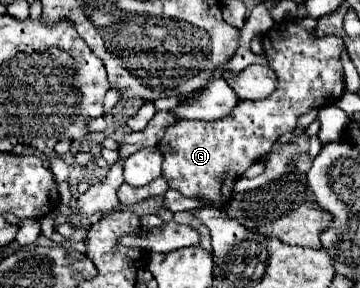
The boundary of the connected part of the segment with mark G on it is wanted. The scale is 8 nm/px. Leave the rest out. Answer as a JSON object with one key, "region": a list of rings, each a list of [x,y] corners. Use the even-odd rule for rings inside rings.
{"region":[[[284,18],[276,22],[262,40],[262,50],[276,74],[276,90],[264,98],[264,100],[238,100],[234,110],[214,122],[200,122],[200,120],[178,120],[174,122],[164,138],[160,140],[158,148],[164,156],[164,170],[162,174],[168,180],[168,186],[172,190],[182,192],[184,196],[204,196],[208,198],[208,206],[226,206],[234,188],[234,182],[244,174],[248,166],[258,162],[262,156],[266,156],[274,144],[274,140],[284,134],[292,132],[298,124],[298,118],[306,114],[308,110],[336,104],[338,98],[344,94],[344,72],[342,72],[342,60],[340,60],[340,50],[342,50],[344,40],[340,36],[326,36],[326,38],[316,38],[302,26],[296,26],[294,20]]]}

